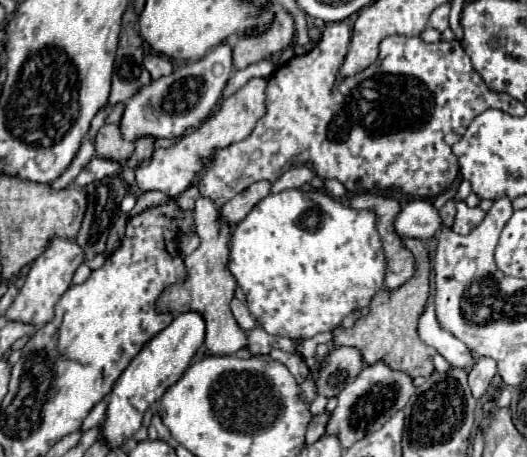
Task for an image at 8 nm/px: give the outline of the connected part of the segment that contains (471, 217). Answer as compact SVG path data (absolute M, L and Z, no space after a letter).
M455 200L455 208L457 214L455 214L453 230L457 230L459 234L469 234L469 230L473 230L473 226L477 226L477 222L481 222L481 218L485 216L485 212L479 206L471 208L463 200Z

